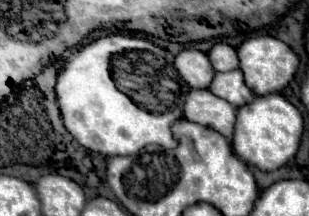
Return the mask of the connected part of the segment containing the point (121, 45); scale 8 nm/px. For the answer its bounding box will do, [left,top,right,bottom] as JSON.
[56,35,182,157]

